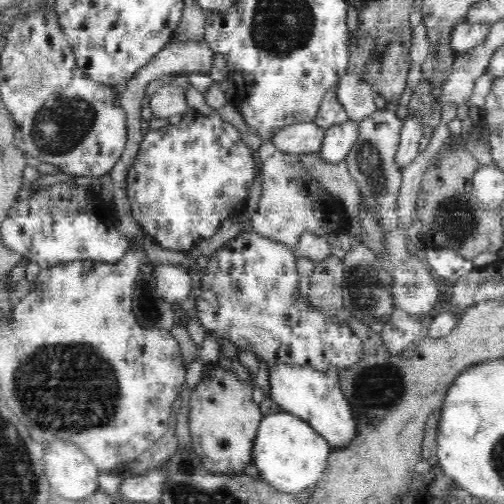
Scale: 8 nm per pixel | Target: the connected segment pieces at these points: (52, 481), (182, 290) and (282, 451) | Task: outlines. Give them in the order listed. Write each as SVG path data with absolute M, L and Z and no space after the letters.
M55 440L43 446L45 473L53 494L77 501L98 491L97 466L71 442Z
M173 265L154 266L156 292L170 304L184 302L192 290L188 270Z
M279 411L264 415L260 421L252 462L255 462L261 480L276 490L296 494L316 486L328 466L331 449L329 442L310 423L290 412Z

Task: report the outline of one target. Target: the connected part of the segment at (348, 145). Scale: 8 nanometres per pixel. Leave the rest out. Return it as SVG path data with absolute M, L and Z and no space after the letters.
M348 120L348 122L334 124L325 130L323 146L317 155L326 164L338 164L345 160L358 137L359 121Z

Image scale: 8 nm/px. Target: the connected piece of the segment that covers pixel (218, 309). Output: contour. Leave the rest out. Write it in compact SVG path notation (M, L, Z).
M252 228L228 241L209 257L206 276L202 278L200 300L194 302L198 308L198 318L212 335L230 341L238 349L252 348L260 360L268 364L308 365L322 373L335 370L336 373L354 368L363 358L363 340L349 326L330 322L324 311L310 310L306 302L298 298L298 273L294 262L297 260L293 248L272 240Z

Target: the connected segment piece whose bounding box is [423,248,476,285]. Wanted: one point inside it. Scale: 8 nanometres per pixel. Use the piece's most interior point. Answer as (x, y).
(449, 265)

